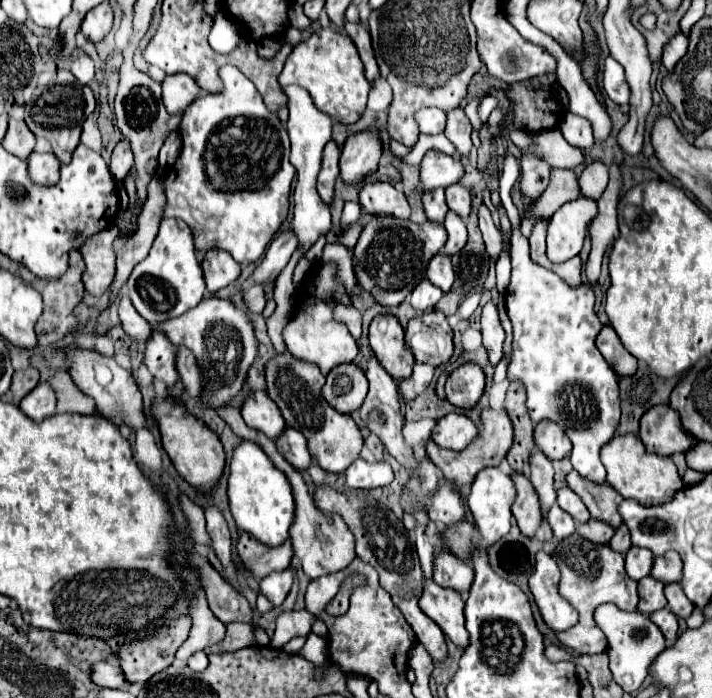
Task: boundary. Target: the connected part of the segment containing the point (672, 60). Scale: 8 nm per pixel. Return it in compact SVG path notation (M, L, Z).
M679 33L677 37L673 37L663 51L663 65L667 67L667 71L673 71L673 67L677 65L677 61L685 55L689 45L689 39L685 37L685 33Z

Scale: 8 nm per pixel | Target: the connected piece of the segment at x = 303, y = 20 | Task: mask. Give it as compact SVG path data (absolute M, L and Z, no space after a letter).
M293 3L291 7L289 7L289 25L291 27L297 27L299 31L303 31L305 27L309 27L309 19L305 17L305 13L303 13L303 7L299 5L299 3Z

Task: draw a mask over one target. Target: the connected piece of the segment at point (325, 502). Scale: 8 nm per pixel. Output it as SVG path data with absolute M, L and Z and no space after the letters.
M319 485L313 491L313 499L319 511L325 511L325 515L339 513L345 519L345 523L349 525L357 541L357 547L355 547L357 557L375 567L375 571L379 573L381 587L391 595L393 603L401 609L403 617L413 627L417 641L427 649L433 663L441 665L447 659L445 635L417 605L421 597L421 589L423 589L423 571L421 571L421 563L415 551L415 543L411 541L409 531L405 529L403 521L391 509L377 503L369 495L369 491L359 491L355 495L355 493L341 493L329 485Z

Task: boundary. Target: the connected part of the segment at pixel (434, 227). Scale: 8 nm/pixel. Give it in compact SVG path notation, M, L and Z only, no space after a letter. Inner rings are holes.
M375 217L371 219L355 245L353 265L359 285L369 291L377 303L395 307L405 301L405 297L425 279L427 263L445 245L447 231L441 223L425 221L421 225L409 219L397 217Z

